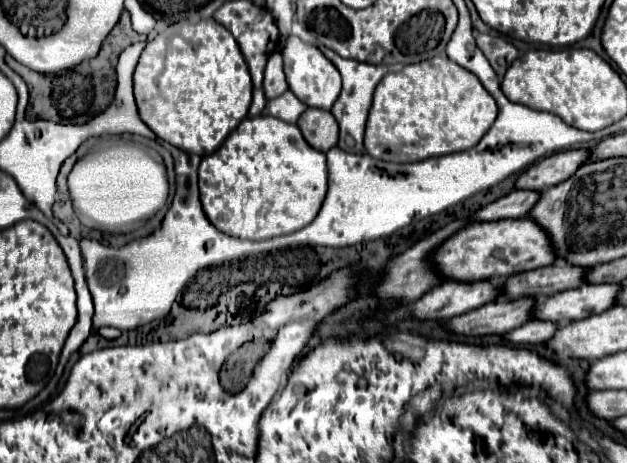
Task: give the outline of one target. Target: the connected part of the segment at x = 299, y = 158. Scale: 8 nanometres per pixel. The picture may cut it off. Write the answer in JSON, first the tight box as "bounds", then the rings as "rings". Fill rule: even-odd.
{"bounds":[198,114,328,242],"rings":[[[260,114],[244,118],[214,154],[202,158],[198,184],[204,214],[220,232],[262,242],[292,234],[316,218],[328,190],[326,154],[316,152],[296,124]]]}

